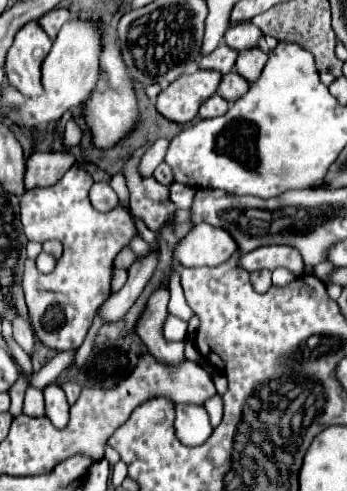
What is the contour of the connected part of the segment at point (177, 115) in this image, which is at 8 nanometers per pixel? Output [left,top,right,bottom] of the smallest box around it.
[157,70,221,122]

